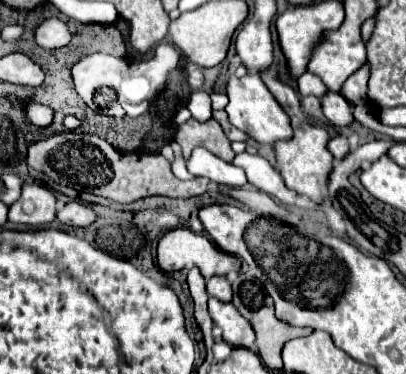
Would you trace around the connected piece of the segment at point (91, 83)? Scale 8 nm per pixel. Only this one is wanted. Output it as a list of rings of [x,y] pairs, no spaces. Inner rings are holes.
[[[170,44],[170,46],[157,46],[155,59],[139,63],[130,64],[124,58],[114,58],[108,54],[90,54],[74,64],[72,76],[74,76],[76,92],[80,94],[80,98],[88,108],[104,116],[122,118],[124,116],[122,102],[138,104],[142,100],[150,100],[158,92],[158,88],[164,86],[168,72],[174,70],[176,64],[178,64],[178,52],[176,47]],[[166,48],[170,48],[170,64],[166,64]]]

